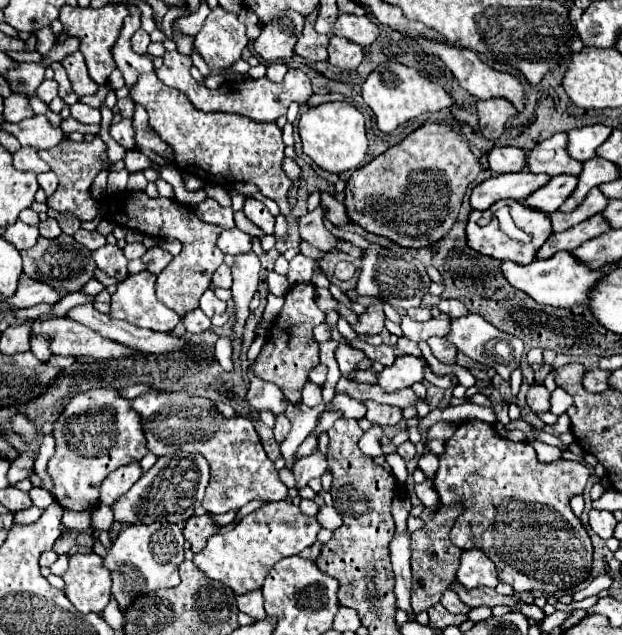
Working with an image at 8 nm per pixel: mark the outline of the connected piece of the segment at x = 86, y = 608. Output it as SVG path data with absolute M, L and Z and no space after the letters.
M95 552L69 558L69 570L63 574L65 594L83 614L103 612L111 594L111 572Z

